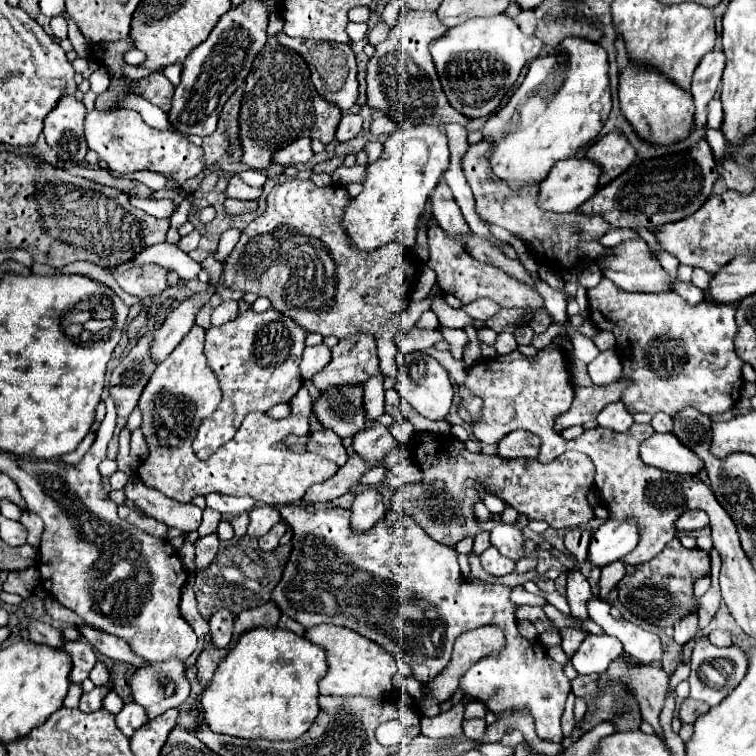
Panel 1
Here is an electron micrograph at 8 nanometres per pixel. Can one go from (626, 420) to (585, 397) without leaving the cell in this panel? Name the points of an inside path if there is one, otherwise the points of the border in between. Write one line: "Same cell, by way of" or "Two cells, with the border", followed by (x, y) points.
Two cells, with the border (595, 421), (596, 416), (600, 413), (600, 410), (604, 408), (604, 406), (607, 406), (608, 404), (614, 402), (621, 401)

